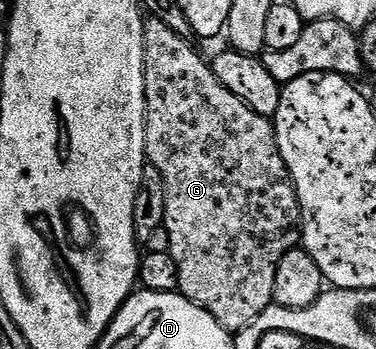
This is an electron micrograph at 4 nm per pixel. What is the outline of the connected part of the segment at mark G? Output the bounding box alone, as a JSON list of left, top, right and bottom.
[144,16,302,332]

